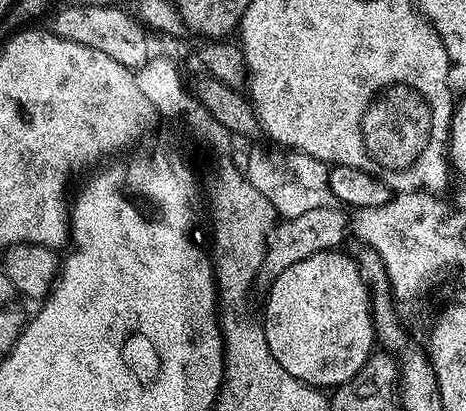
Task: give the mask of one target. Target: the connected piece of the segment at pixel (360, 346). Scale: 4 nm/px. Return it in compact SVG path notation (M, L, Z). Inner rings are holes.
M326 251L299 259L299 263L291 263L291 267L287 267L287 271L279 274L268 286L269 298L265 301L263 316L267 347L271 355L279 359L279 367L283 367L287 375L295 375L295 379L314 387L336 387L350 381L375 349L369 286L361 275L360 264L341 252Z

